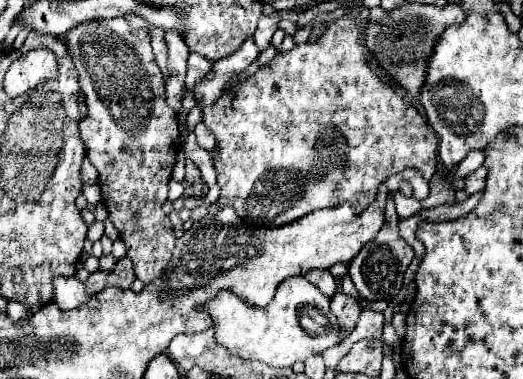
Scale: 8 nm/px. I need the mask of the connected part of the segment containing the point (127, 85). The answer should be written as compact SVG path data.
M117 17L83 23L69 31L63 39L67 41L69 55L79 71L81 89L87 97L87 117L79 125L81 139L87 145L87 157L99 173L99 187L109 211L109 219L127 247L127 257L133 261L133 271L137 279L149 283L167 267L173 251L171 223L161 207L167 201L167 185L181 137L177 115L165 103L165 79L155 63L149 33L137 31L125 19Z

